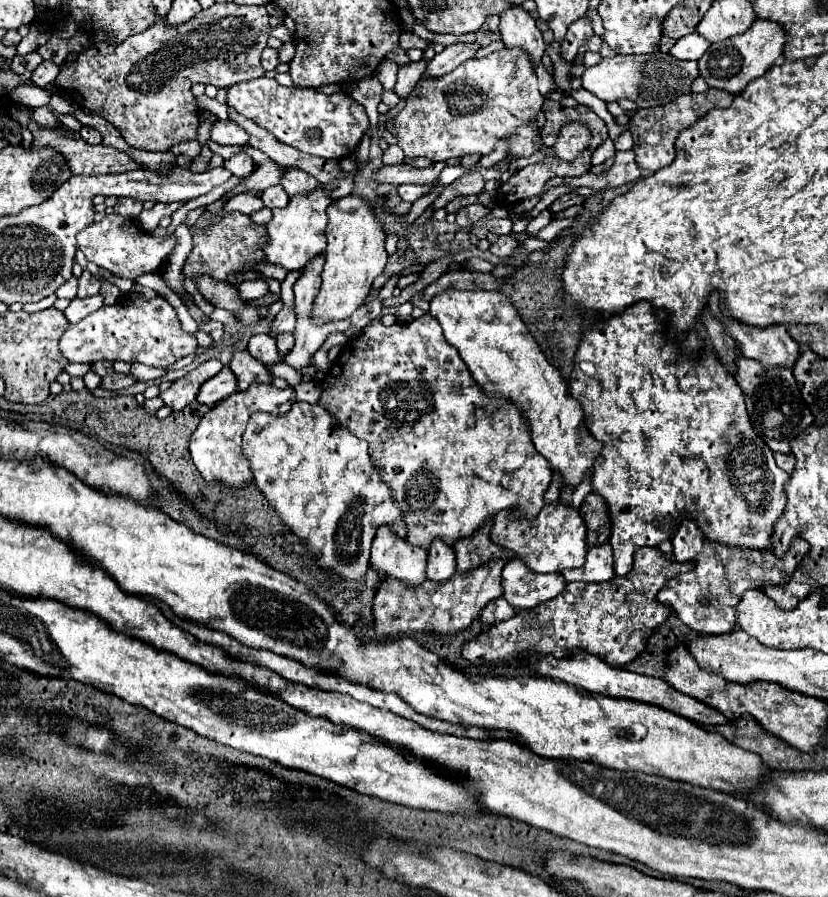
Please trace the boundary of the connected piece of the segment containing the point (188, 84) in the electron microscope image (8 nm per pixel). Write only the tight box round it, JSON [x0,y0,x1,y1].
[57,2,271,150]

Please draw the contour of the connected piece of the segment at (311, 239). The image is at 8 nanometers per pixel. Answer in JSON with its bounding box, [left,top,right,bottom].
[261,186,331,272]

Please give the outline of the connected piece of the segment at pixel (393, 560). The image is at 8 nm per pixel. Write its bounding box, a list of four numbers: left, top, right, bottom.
[371,526,427,588]

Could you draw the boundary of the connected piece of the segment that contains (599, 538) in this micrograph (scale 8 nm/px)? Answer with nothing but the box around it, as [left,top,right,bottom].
[579,492,611,548]

